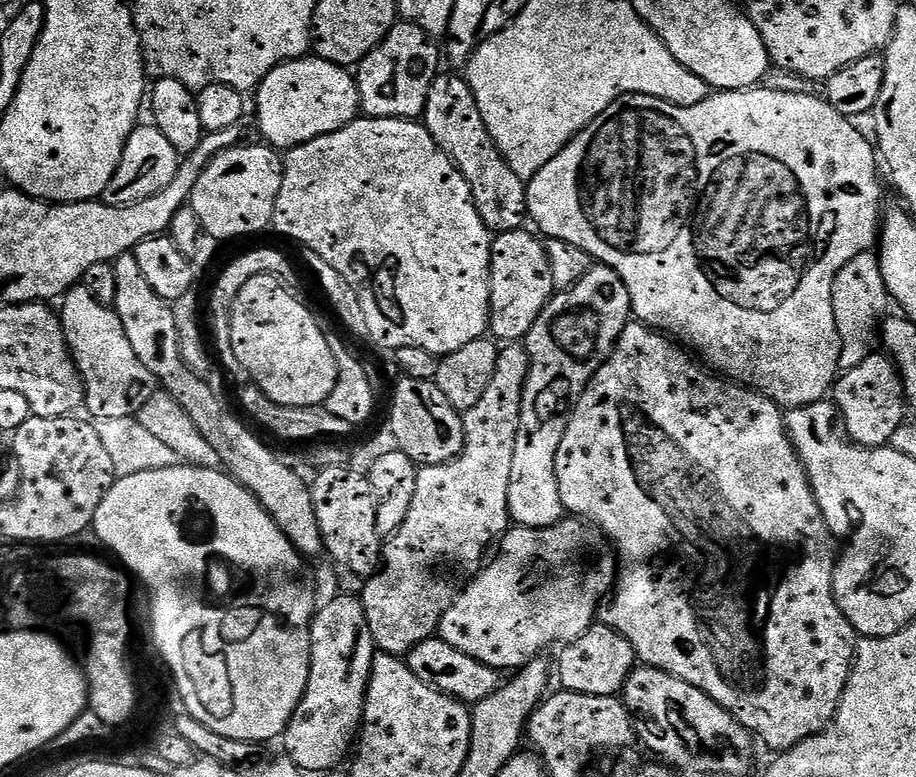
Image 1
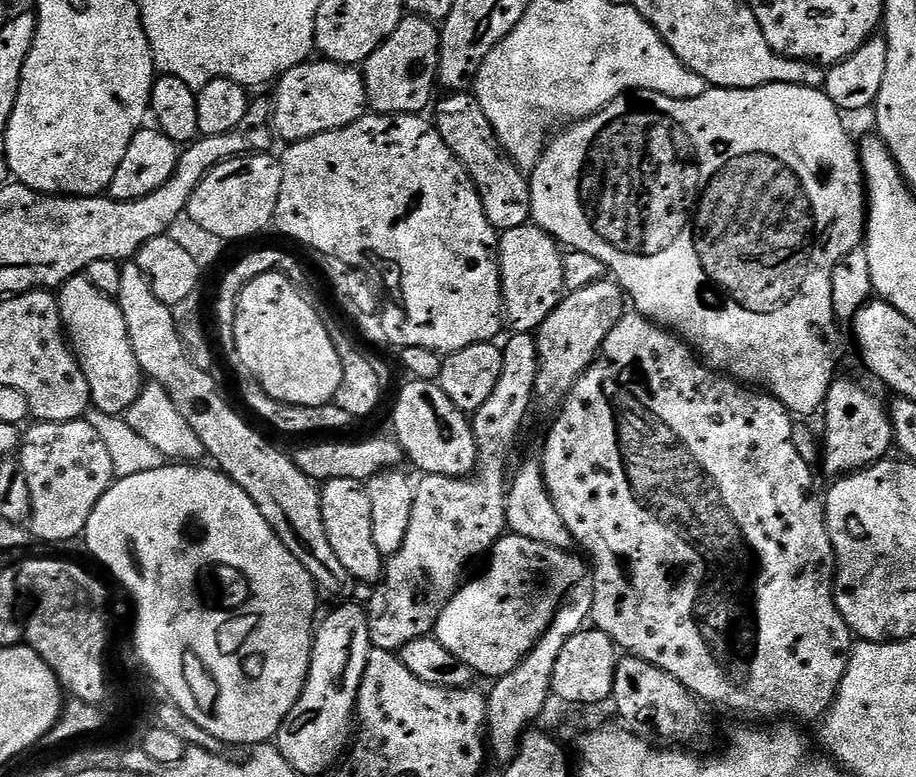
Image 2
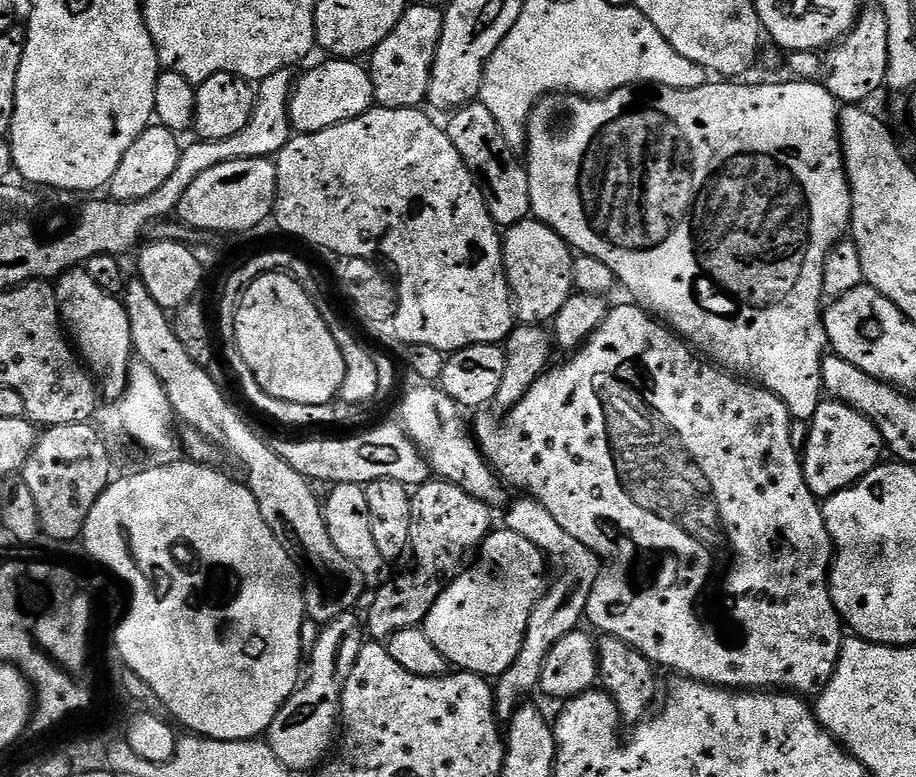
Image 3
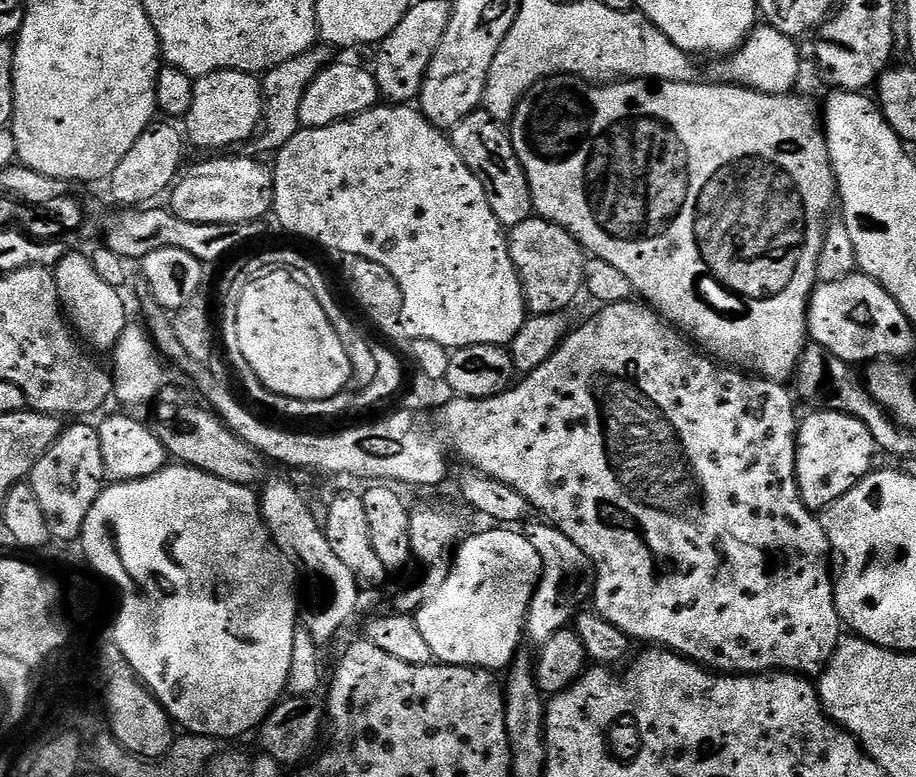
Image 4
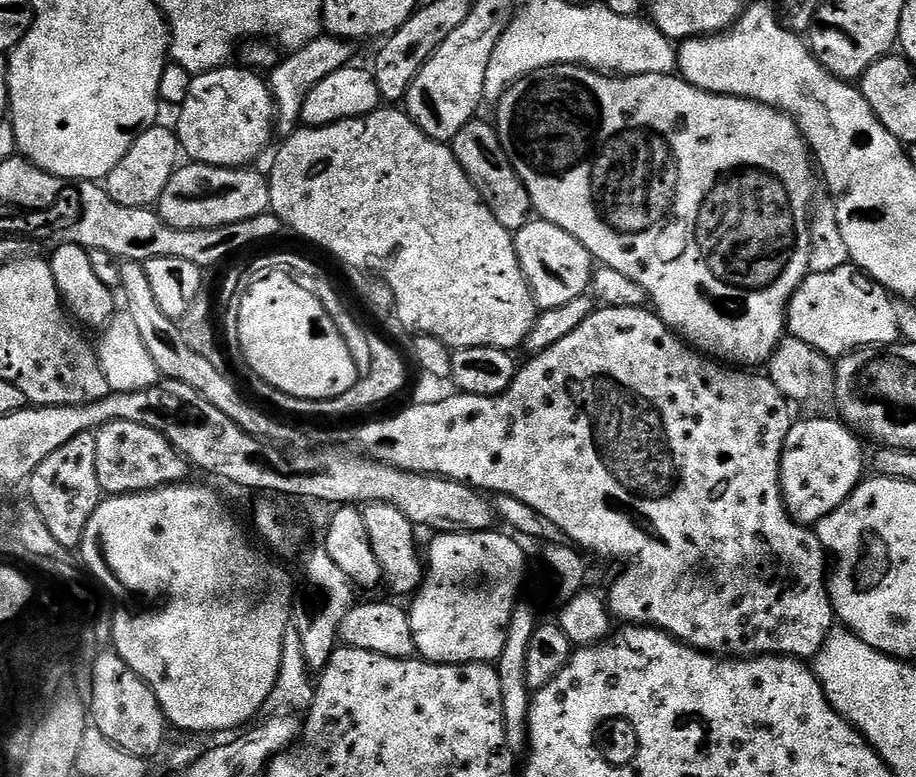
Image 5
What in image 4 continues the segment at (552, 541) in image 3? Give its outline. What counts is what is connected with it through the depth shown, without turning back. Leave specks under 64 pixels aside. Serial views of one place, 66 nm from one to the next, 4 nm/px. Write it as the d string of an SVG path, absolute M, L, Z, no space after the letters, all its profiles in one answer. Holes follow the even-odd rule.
M547 522L539 523L529 523L523 529L523 534L530 542L530 546L534 546L534 550L538 550L538 558L542 558L544 567L536 593L532 595L526 621L527 639L528 637L532 639L533 645L536 646L544 644L554 634L558 634L573 623L578 611L576 603L579 602L580 595L584 592L584 583L587 580L589 583L590 573L594 568L592 557L587 556L578 546L574 546L574 542L570 538L566 538L566 534L562 534L562 530L558 530Z

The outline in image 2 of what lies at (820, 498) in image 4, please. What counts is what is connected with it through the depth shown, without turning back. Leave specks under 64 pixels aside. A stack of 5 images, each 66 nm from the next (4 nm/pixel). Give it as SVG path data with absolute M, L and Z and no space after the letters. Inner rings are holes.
M837 378L832 381L828 397L824 399L822 417L824 416L824 468L832 475L850 474L855 470L867 467L878 460L885 459L888 451L893 451L892 418L887 407L880 405L876 396L871 396L864 388L859 388L852 380Z

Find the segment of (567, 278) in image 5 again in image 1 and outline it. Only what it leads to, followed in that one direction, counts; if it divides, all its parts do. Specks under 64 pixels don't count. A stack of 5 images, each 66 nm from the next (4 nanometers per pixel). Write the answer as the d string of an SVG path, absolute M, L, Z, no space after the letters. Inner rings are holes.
M515 228L512 232L501 232L493 239L488 327L497 341L523 341L530 326L534 326L538 314L542 314L557 291L554 274L550 274L550 258L545 241L539 235L536 236L531 236L524 228Z

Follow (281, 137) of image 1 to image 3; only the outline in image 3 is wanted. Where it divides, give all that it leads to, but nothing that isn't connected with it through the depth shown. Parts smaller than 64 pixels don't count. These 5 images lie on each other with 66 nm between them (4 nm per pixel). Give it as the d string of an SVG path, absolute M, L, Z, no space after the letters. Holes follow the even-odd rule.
M328 58L325 64L309 70L297 79L290 98L290 122L293 133L321 132L347 120L358 118L374 104L372 74L363 63L352 58Z

